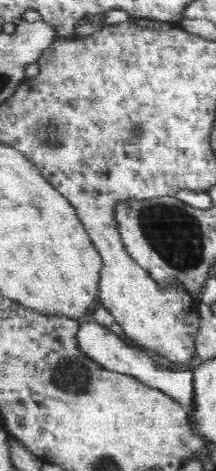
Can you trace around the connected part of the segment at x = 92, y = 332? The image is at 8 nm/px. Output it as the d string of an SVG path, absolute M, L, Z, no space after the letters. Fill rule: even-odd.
M83 322L76 334L77 348L85 356L88 356L93 363L101 365L103 369L107 369L118 374L131 376L137 381L146 384L151 388L156 388L165 395L170 396L185 408L186 414L191 416L193 413L193 388L194 388L194 372L191 370L170 370L169 368L160 368L150 357L145 356L144 352L139 352L135 348L129 347L129 344L123 343L119 336L109 331L107 327L101 326L95 322Z

